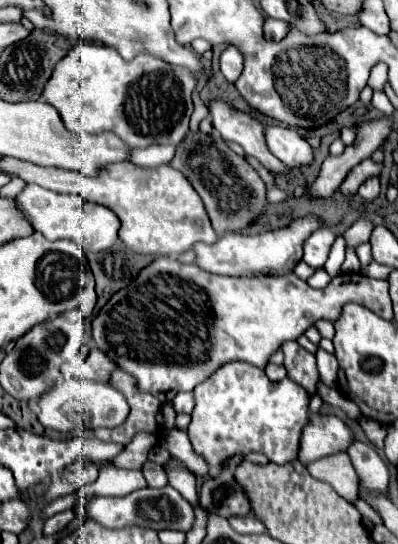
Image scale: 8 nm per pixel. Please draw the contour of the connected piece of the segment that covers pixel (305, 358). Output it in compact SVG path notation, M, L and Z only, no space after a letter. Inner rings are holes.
M288 342L288 344L282 346L282 350L284 350L284 356L286 356L288 376L294 382L302 382L302 388L306 388L306 392L310 396L314 396L316 384L318 384L318 370L316 370L314 354L306 352L298 342Z

